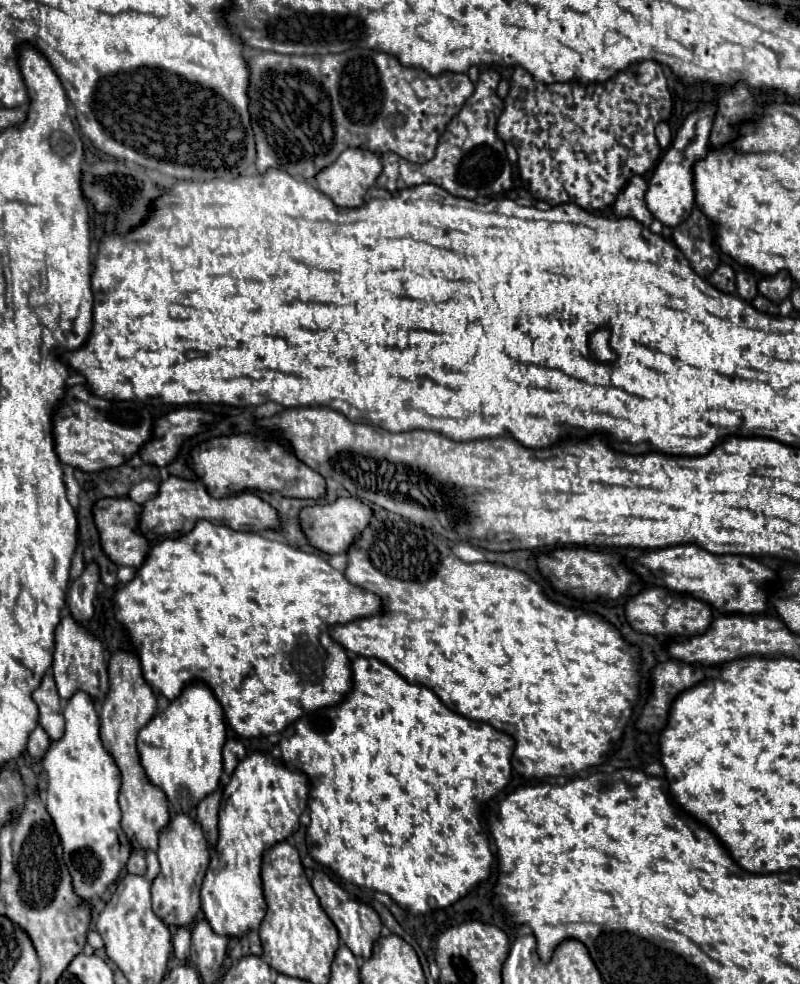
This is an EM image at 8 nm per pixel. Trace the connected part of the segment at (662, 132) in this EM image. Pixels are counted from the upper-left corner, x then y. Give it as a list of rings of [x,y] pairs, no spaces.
[[[663,120],[661,124],[657,124],[655,134],[657,134],[659,146],[661,146],[661,148],[667,148],[667,146],[669,146],[669,142],[671,142],[671,130],[669,130],[669,124],[667,124],[665,120]]]

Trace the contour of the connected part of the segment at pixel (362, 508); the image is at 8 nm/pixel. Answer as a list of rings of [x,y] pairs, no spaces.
[[[337,498],[333,504],[305,506],[299,512],[301,530],[307,536],[309,544],[325,554],[345,554],[353,538],[359,536],[363,528],[369,524],[369,518],[371,518],[371,508],[359,502],[357,498]]]

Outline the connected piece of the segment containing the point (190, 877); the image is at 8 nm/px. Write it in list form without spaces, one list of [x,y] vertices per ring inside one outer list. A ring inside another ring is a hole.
[[[177,814],[171,818],[169,826],[161,832],[157,856],[159,856],[161,872],[151,882],[153,912],[167,926],[191,926],[195,922],[197,912],[201,910],[199,892],[205,878],[205,868],[209,866],[209,848],[205,836],[191,816]]]

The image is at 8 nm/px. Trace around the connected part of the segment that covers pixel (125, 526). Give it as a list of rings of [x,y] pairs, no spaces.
[[[101,498],[93,504],[93,520],[101,536],[101,548],[107,554],[107,558],[119,566],[133,566],[139,568],[147,556],[149,544],[145,536],[139,532],[139,508],[137,504],[129,504],[129,498]]]

